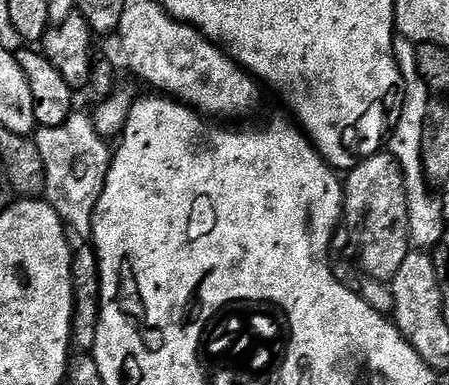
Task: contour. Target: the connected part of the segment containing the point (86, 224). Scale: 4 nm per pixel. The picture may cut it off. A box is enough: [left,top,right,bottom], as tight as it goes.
[34,114,113,238]

